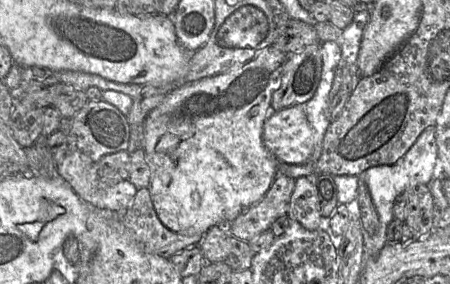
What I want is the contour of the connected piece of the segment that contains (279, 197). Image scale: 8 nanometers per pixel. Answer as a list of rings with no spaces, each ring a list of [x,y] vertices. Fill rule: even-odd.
[[[278,174],[267,193],[227,225],[228,233],[249,242],[269,230],[277,218],[287,215],[294,186],[295,179]]]

